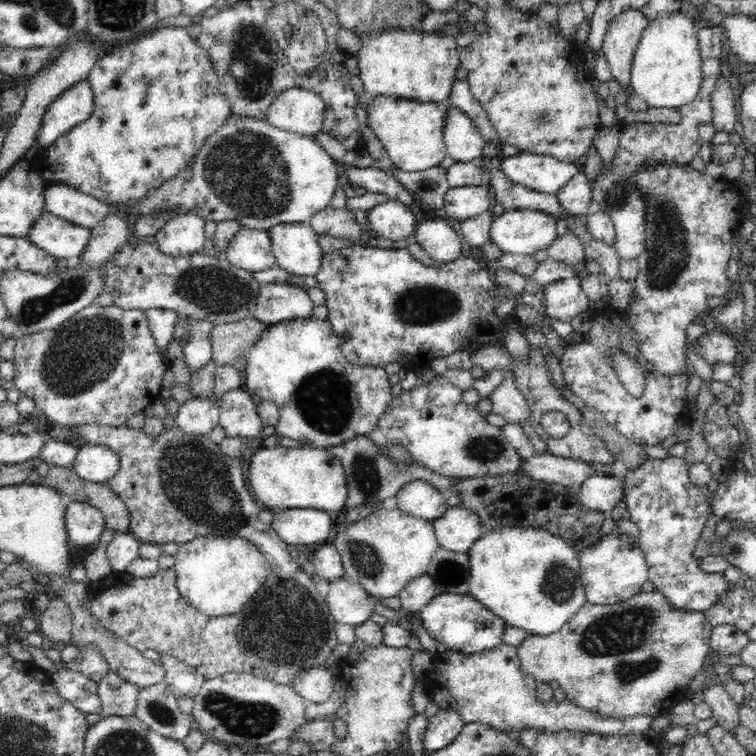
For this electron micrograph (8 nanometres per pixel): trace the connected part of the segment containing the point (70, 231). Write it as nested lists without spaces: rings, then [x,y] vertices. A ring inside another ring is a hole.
[[[44,209],[30,227],[26,238],[50,256],[64,258],[72,263],[83,253],[90,235],[90,228],[58,218]]]

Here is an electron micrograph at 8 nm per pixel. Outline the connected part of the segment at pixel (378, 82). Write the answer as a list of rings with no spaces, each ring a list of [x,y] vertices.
[[[384,29],[363,39],[358,52],[360,80],[369,98],[392,96],[418,102],[448,102],[462,49],[452,35],[421,29]]]

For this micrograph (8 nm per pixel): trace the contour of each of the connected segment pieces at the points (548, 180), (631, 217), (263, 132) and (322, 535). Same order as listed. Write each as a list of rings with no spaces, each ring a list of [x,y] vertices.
[[[524,151],[504,157],[498,165],[510,182],[546,194],[555,194],[579,173],[576,164]]]
[[[722,24],[714,26],[714,28],[700,28],[698,30],[698,45],[700,46],[700,57],[702,58],[702,82],[700,84],[700,90],[694,98],[692,102],[689,102],[688,104],[685,104],[684,106],[681,106],[679,108],[676,108],[679,110],[679,114],[681,114],[681,120],[677,124],[672,124],[672,123],[649,123],[647,124],[646,122],[638,122],[638,123],[633,123],[633,124],[628,124],[630,125],[623,134],[620,135],[619,137],[619,144],[616,149],[615,155],[613,156],[613,169],[609,172],[606,173],[603,167],[603,162],[601,166],[601,171],[600,174],[597,176],[597,179],[595,180],[595,183],[591,186],[591,193],[592,193],[592,202],[598,203],[600,207],[600,211],[606,211],[606,214],[611,218],[611,221],[613,222],[614,225],[614,230],[615,230],[615,241],[613,242],[613,247],[616,249],[616,252],[618,253],[618,256],[621,258],[621,260],[634,260],[634,259],[639,259],[639,255],[641,255],[643,252],[645,252],[645,240],[646,240],[646,229],[645,229],[645,224],[646,222],[646,199],[642,196],[641,190],[639,190],[639,186],[637,186],[636,181],[634,181],[634,176],[636,176],[637,172],[642,168],[642,167],[650,167],[650,158],[654,160],[654,162],[657,162],[658,165],[660,165],[660,162],[667,162],[667,164],[672,164],[672,165],[690,165],[692,163],[692,160],[696,158],[698,151],[700,150],[700,147],[702,146],[702,139],[700,139],[700,135],[698,135],[698,125],[700,124],[708,124],[712,122],[712,114],[714,114],[714,109],[712,109],[712,92],[714,92],[714,88],[716,88],[716,82],[718,82],[718,78],[720,78],[720,72],[722,72],[722,68],[720,68],[720,54],[722,52],[722,43],[721,43],[721,34],[724,32],[724,27]]]
[[[231,115],[212,136],[206,138],[204,146],[186,170],[150,190],[135,207],[141,212],[140,216],[171,210],[172,217],[177,217],[194,211],[205,221],[213,220],[217,224],[234,220],[240,222],[240,226],[265,231],[274,225],[309,222],[313,214],[330,205],[339,185],[335,162],[313,137],[276,128],[266,119]]]
[[[284,509],[273,514],[272,530],[287,545],[323,544],[332,530],[331,513],[316,509]]]

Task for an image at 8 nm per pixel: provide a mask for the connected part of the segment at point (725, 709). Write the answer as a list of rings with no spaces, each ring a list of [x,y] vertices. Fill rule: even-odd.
[[[715,684],[706,689],[703,692],[702,701],[706,701],[712,707],[713,717],[717,720],[717,724],[734,734],[736,726],[741,724],[740,713],[738,713],[738,704],[732,701],[725,686]]]

